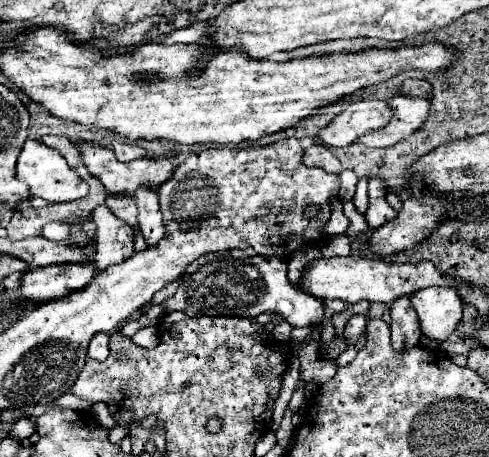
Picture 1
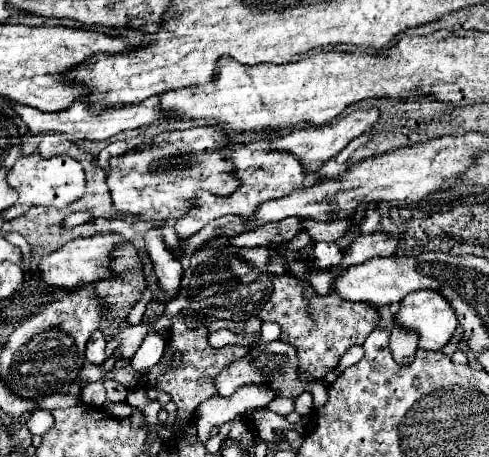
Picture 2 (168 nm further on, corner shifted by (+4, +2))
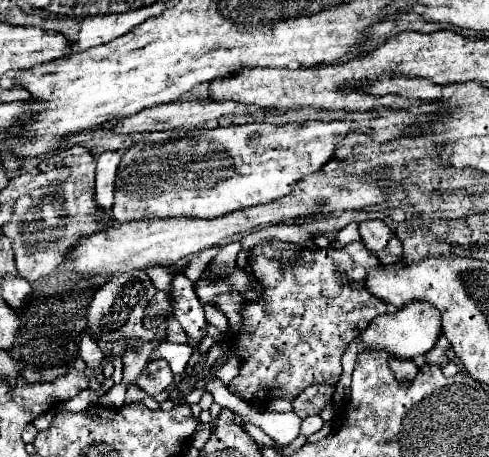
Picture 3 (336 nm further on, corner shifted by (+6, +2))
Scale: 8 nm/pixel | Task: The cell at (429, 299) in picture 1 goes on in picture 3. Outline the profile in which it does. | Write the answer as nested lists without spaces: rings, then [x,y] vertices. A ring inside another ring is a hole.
[[[412,301],[408,305],[404,305],[402,309],[398,309],[396,313],[386,313],[380,315],[372,321],[372,325],[358,337],[354,339],[354,343],[348,345],[344,357],[342,357],[342,365],[344,371],[340,375],[340,381],[336,383],[336,393],[334,393],[334,401],[336,403],[344,403],[348,393],[350,393],[350,375],[356,363],[356,355],[360,353],[360,349],[382,349],[390,355],[396,355],[400,359],[414,359],[418,355],[426,355],[438,341],[438,337],[442,335],[442,317],[440,311],[430,305],[428,301]]]

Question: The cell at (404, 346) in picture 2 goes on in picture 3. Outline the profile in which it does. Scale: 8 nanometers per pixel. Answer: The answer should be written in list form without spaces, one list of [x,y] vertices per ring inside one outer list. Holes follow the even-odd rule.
[[[390,355],[388,363],[390,363],[392,373],[398,377],[398,381],[410,381],[418,373],[418,367],[416,367],[416,363],[412,359],[400,359],[400,357]]]

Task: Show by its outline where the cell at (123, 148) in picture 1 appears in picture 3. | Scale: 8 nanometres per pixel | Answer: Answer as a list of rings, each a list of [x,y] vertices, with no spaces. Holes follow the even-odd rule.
[[[104,151],[96,165],[96,201],[108,213],[114,201],[116,167],[122,159],[122,151]]]

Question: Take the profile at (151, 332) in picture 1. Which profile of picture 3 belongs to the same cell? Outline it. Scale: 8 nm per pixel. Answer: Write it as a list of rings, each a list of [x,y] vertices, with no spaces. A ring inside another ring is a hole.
[[[160,341],[152,353],[150,353],[150,361],[152,359],[166,359],[172,367],[173,374],[182,374],[188,365],[191,355],[194,353],[190,345],[176,345],[176,343],[168,343],[168,341]]]

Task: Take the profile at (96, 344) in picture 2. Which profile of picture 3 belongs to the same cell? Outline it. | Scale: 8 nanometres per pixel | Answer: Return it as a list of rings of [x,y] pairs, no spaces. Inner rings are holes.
[[[84,333],[82,335],[82,339],[80,339],[80,357],[84,359],[84,363],[90,367],[90,369],[94,369],[94,367],[100,367],[100,363],[102,363],[102,351],[100,351],[100,347],[96,345],[96,341],[88,335],[88,333]]]

